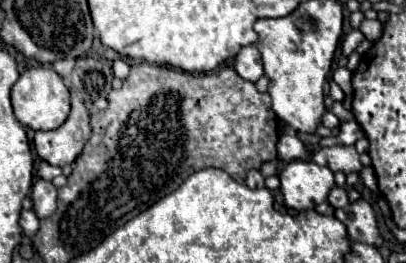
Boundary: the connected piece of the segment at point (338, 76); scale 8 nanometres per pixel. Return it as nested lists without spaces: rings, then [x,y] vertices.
[[[346,67],[338,68],[333,71],[332,80],[340,86],[345,96],[351,97],[353,95],[351,84],[352,73]]]

